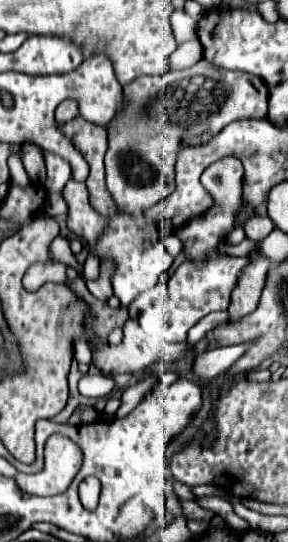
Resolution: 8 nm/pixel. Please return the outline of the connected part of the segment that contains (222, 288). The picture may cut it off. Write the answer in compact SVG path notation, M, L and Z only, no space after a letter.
M223 157L221 161L205 169L201 183L211 193L217 205L211 207L209 213L203 213L187 221L187 225L183 225L177 231L179 239L183 241L183 253L187 255L187 259L171 275L169 299L163 303L167 321L169 321L169 331L171 331L171 337L167 337L169 343L183 343L187 337L187 331L207 313L225 311L229 307L229 297L237 283L237 277L241 269L249 263L247 257L217 255L217 247L225 243L225 237L233 229L233 221L241 205L241 165L239 161L235 157Z

